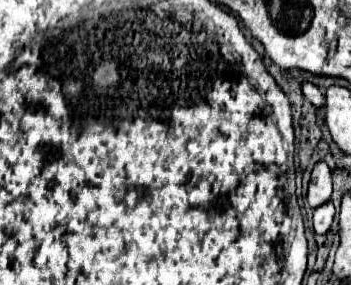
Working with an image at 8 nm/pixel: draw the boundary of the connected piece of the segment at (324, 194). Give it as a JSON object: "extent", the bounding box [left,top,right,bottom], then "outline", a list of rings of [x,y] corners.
{"extent":[308,162,332,208],"outline":[[[318,162],[314,166],[310,186],[308,186],[308,204],[310,208],[318,208],[326,204],[332,196],[332,172],[326,166],[326,162]]]}

